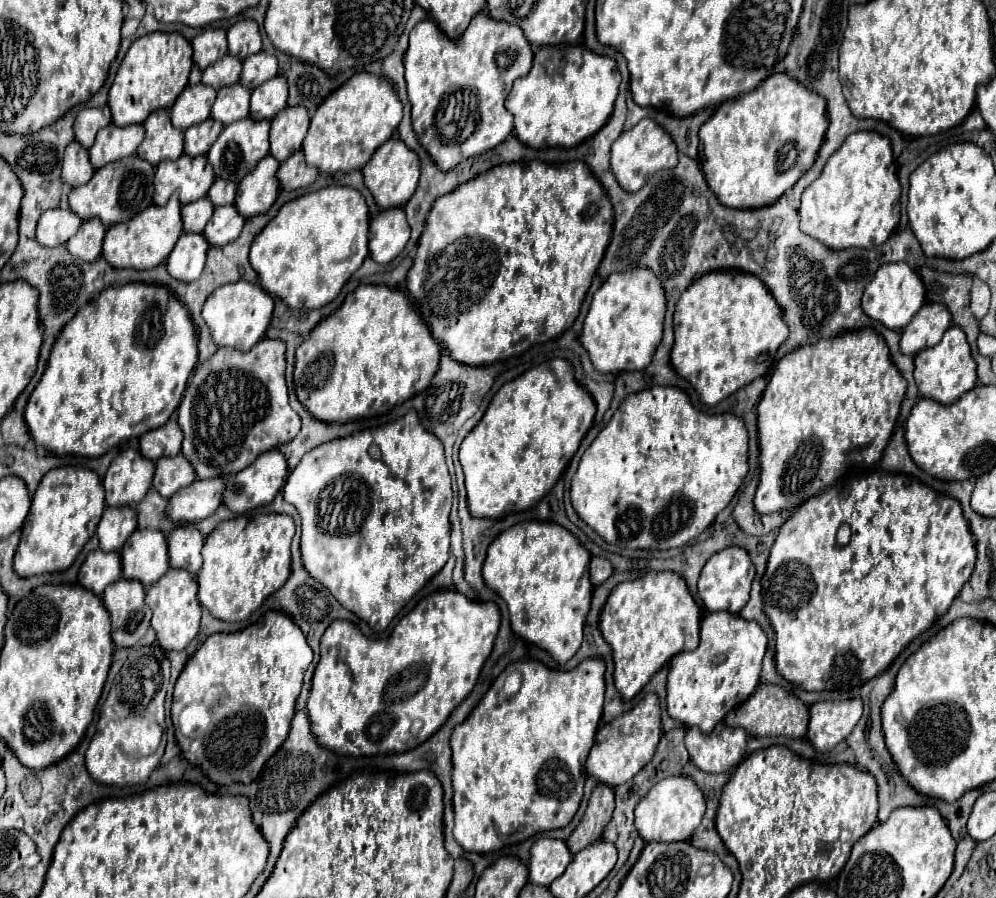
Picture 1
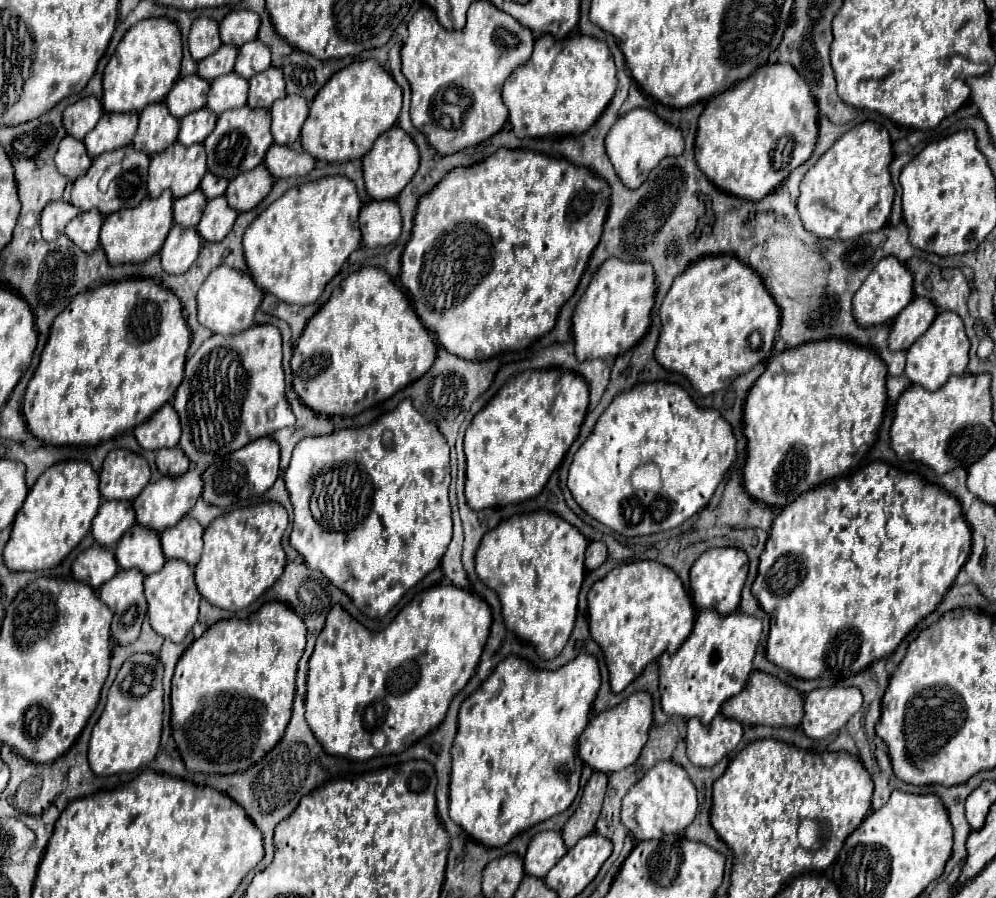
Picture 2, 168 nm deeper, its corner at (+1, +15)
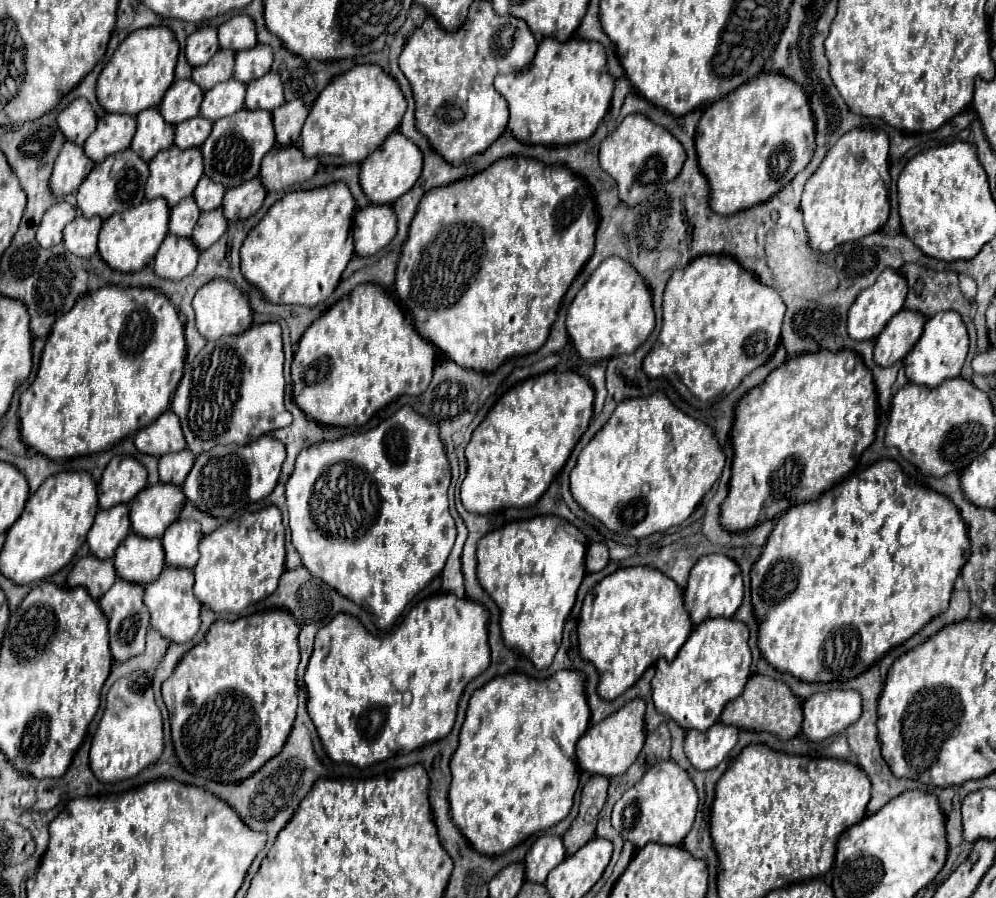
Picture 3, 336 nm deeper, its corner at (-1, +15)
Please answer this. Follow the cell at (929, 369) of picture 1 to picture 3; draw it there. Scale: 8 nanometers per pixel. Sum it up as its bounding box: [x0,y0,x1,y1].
[903,312,969,388]

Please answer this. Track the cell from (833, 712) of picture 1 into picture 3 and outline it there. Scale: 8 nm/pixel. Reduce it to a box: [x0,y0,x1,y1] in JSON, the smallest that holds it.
[803,690,861,740]

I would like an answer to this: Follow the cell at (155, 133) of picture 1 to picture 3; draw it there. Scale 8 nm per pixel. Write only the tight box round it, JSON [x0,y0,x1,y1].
[131,108,175,162]

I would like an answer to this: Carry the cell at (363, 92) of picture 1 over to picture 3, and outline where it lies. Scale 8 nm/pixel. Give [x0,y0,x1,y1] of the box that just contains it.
[301,64,407,164]

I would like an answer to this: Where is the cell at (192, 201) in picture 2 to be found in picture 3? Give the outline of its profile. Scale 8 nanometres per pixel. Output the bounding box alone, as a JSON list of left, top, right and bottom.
[169,196,201,238]

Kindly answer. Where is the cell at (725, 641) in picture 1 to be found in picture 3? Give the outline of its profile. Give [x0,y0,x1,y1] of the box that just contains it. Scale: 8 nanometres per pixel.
[651,618,751,732]

